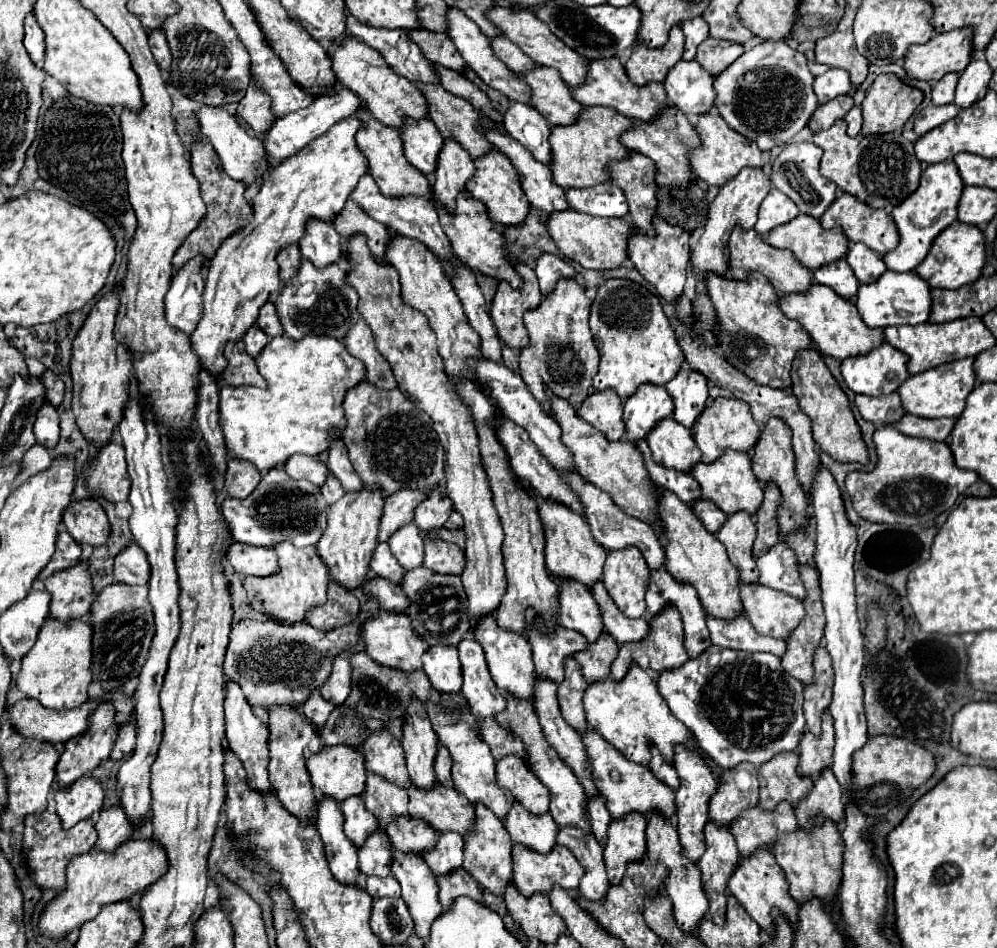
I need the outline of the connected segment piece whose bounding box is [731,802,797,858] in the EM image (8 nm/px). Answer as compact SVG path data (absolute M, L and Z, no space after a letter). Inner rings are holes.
M781 802L775 812L767 812L761 808L747 810L747 814L743 814L743 818L739 818L735 826L731 826L731 834L735 836L743 858L749 858L761 846L767 848L775 846L781 834L795 830L797 830L797 818L789 802Z

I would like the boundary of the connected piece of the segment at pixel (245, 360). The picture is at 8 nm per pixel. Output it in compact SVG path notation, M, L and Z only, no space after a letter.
M239 340L237 346L225 346L225 358L229 362L227 370L223 372L223 380L229 386L257 386L267 388L267 382L257 370L255 358L251 358Z

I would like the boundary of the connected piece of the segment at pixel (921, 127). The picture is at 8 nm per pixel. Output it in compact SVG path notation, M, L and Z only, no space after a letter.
M929 104L927 108L923 108L923 110L917 114L917 118L915 118L915 122L913 122L913 132L915 132L915 136L921 138L921 136L927 134L929 130L933 130L933 128L941 126L943 122L955 118L957 112L959 112L959 108L957 108L955 104L947 104L947 106L933 106L933 104Z

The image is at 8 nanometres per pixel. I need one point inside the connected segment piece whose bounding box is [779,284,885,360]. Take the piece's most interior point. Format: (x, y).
(836, 327)

